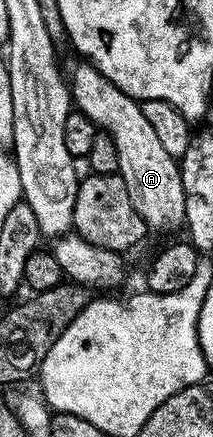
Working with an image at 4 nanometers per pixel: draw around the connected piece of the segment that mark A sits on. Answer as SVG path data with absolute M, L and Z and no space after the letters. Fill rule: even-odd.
M88 61L81 64L71 75L71 99L76 110L81 111L94 123L95 127L113 137L117 154L117 171L131 193L131 205L143 217L146 228L157 231L181 231L185 227L183 184L180 181L178 160L163 149L159 136L143 117L143 109L138 100L124 95L107 77L98 73Z

